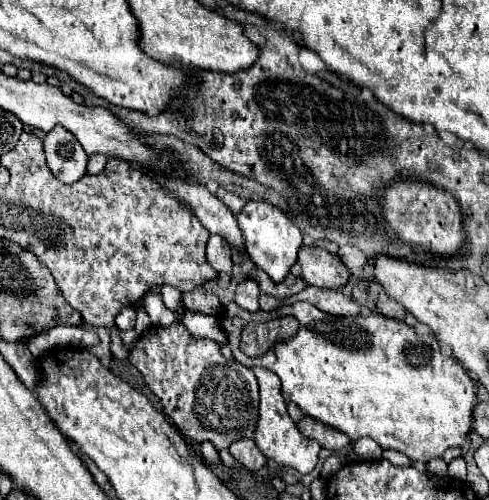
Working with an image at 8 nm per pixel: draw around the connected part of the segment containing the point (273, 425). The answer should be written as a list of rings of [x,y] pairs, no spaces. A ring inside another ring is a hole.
[[[255,367],[253,369],[257,381],[259,381],[259,395],[261,395],[261,405],[259,405],[259,423],[255,429],[255,443],[259,447],[259,451],[267,457],[273,459],[279,465],[287,465],[297,469],[299,473],[311,473],[317,465],[317,457],[321,451],[321,445],[305,435],[299,433],[297,425],[293,423],[293,419],[287,413],[287,405],[285,399],[281,395],[281,381],[279,377],[263,367]]]

